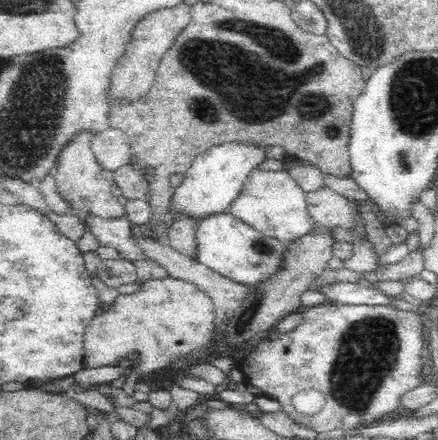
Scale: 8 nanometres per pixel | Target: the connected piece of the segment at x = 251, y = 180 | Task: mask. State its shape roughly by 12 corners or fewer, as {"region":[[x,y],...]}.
{"region":[[253,169],[229,213],[283,243],[315,225],[284,170]]}

